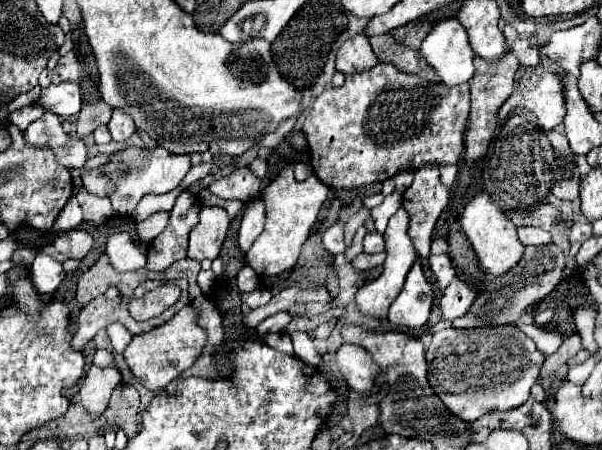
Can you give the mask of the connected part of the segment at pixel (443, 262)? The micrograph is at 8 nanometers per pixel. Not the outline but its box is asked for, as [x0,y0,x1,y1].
[429,255,455,291]

